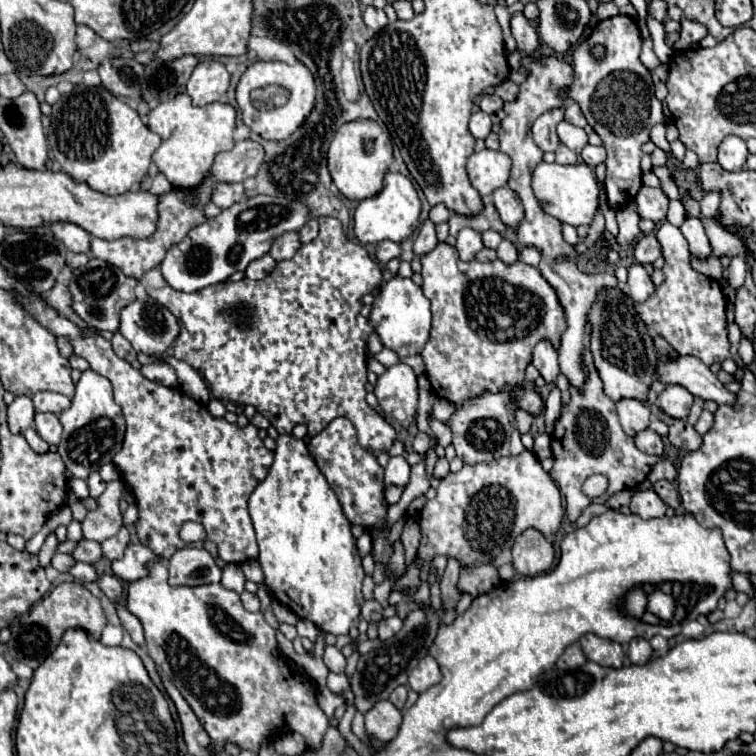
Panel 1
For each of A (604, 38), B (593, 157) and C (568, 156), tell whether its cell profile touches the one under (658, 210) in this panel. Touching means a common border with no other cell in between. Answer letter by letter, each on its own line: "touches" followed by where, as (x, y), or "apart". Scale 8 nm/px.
A: touches (637, 192)
B: apart
C: apart

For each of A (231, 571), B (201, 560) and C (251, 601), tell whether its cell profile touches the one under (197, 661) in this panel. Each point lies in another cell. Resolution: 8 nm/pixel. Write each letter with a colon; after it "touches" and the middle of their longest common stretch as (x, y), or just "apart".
A: touches (228, 588)
B: touches (185, 584)
C: touches (244, 607)

